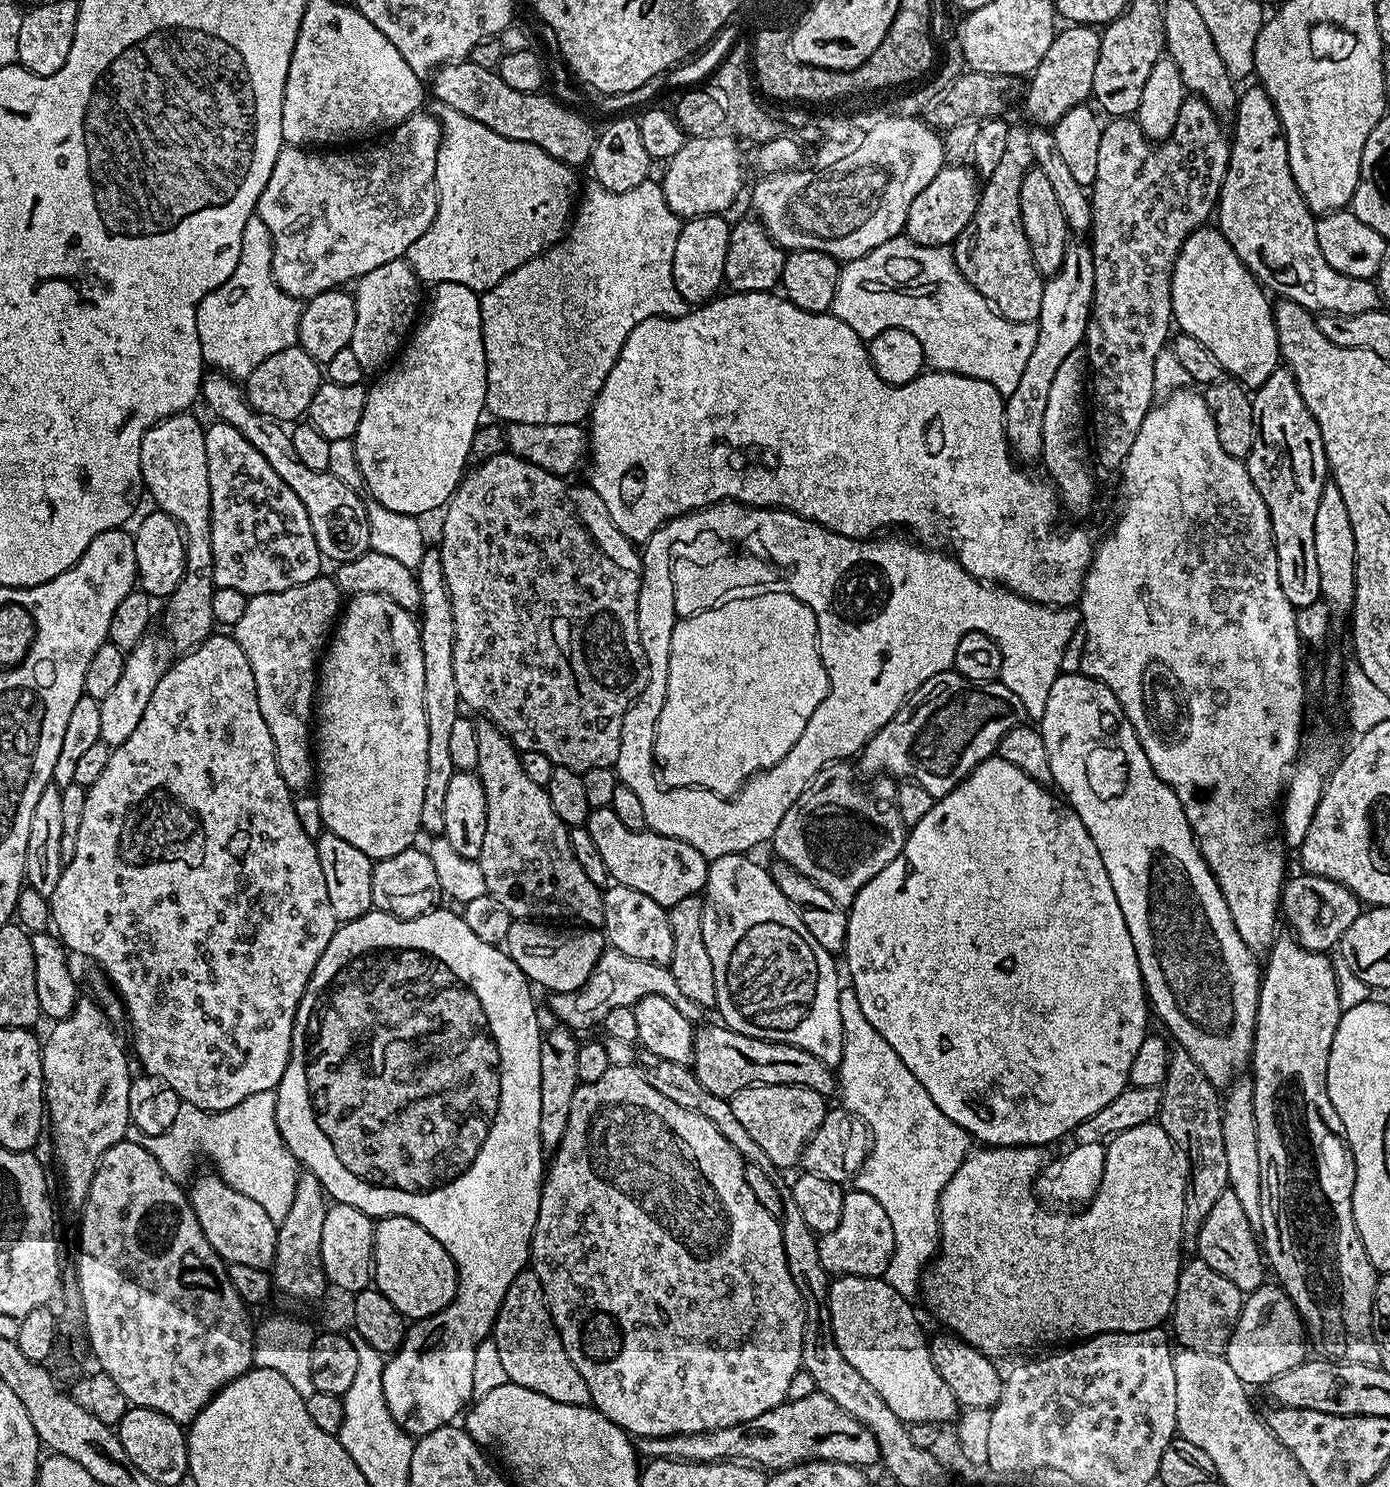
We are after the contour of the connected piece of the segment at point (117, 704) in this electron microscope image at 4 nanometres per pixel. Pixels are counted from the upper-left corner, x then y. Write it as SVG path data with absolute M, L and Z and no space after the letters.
M155 634L143 636L138 646L134 646L127 652L124 657L122 674L118 677L114 690L105 700L100 701L102 710L100 738L111 749L126 742L126 738L134 734L138 722L142 722L142 713L145 712L146 705L150 703L150 694L154 694L154 686L158 686L162 674L167 671L170 662L170 657L168 657L170 644L163 635L160 636L155 636Z

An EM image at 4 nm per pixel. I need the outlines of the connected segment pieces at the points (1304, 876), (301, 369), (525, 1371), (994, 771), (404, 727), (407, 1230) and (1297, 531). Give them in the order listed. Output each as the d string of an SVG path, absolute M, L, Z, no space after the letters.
M1305 872L1299 875L1289 877L1284 883L1280 896L1283 919L1285 916L1296 940L1306 949L1328 952L1339 943L1354 918L1362 915L1362 901L1348 888L1333 880Z
M293 346L270 354L246 378L246 399L248 405L261 416L268 416L277 422L296 422L307 413L310 402L322 383L322 368L306 350Z
M525 1270L510 1282L510 1290L506 1290L506 1298L502 1298L490 1336L496 1341L503 1369L511 1383L537 1391L566 1406L583 1408L591 1405L590 1386L586 1386L582 1374L578 1374L562 1346L562 1338L548 1313L548 1305L544 1303L542 1282L538 1282L536 1272Z
M999 758L985 760L983 764L976 767L975 772L970 773L963 782L958 784L953 792L939 797L933 803L930 814L926 814L926 818L911 825L900 856L894 858L894 862L890 862L890 866L886 866L886 870L882 870L882 874L874 874L874 878L870 878L870 882L866 882L866 886L862 886L862 890L858 890L852 907L847 909L848 925L846 926L846 942L842 959L848 963L848 976L852 979L849 980L850 987L856 991L858 1006L862 1006L862 1014L866 1014L866 1022L870 1022L870 1026L874 1026L874 1030L878 1030L878 1034L882 1034L882 1038L886 1038L886 1042L890 1042L890 1046L894 1046L894 1054L898 1054L898 1058L902 1058L902 1062L906 1062L910 1074L914 1074L914 1078L918 1078L918 1082L922 1082L922 1086L926 1086L926 1094L930 1094L930 1098L934 1098L934 1106L938 1106L938 1110L942 1110L942 1114L946 1114L946 1118L950 1118L950 1122L958 1122L958 1126L962 1126L962 1130L966 1130L973 1141L980 1140L976 1142L993 1148L1049 1146L1048 1144L1054 1143L1055 1140L1060 1140L1063 1136L1067 1137L1071 1134L1086 1118L1098 1114L1098 1110L1102 1110L1102 1106L1110 1106L1110 1102L1114 1102L1114 1098L1118 1098L1118 1094L1122 1094L1124 1089L1129 1087L1130 1062L1134 1062L1134 1054L1138 1054L1138 1046L1142 1046L1144 1037L1150 1032L1150 1028L1148 1028L1150 1005L1146 999L1143 976L1140 973L1138 958L1135 956L1130 931L1127 930L1126 918L1122 914L1122 906L1118 906L1118 898L1114 898L1114 890L1110 886L1110 874L1106 874L1106 866L1102 862L1098 846L1094 846L1094 838L1088 836L1087 830L1081 825L1078 814L1073 812L1059 795L1056 795L1057 797L1050 796L1047 791L1049 789L1045 785L1032 780L1018 766L1010 765Z
M378 594L353 596L347 601L342 615L334 629L334 635L318 665L318 703L314 708L314 768L318 773L320 789L320 813L324 819L324 828L346 838L350 846L358 846L373 862L385 860L417 843L416 832L421 831L422 794L426 794L426 710L422 706L422 646L420 645L420 626L417 617L398 602Z
M385 1216L377 1219L375 1226L372 1278L376 1291L386 1294L386 1298L394 1302L400 1315L412 1322L423 1322L426 1317L438 1314L443 1308L450 1306L450 1302L456 1296L456 1267L450 1254L446 1254L442 1242L426 1234L426 1230L418 1226L418 1222L405 1216Z
M1287 366L1276 367L1264 385L1255 389L1252 413L1254 442L1246 467L1270 514L1282 594L1286 594L1292 607L1299 610L1321 599L1318 558L1314 558L1314 517L1318 498L1322 498L1322 490L1330 476L1328 459L1318 422L1314 422L1314 414L1310 414L1294 374Z

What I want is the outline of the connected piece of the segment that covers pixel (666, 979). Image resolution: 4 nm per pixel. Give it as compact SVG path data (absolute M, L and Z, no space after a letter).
M611 946L605 947L603 954L598 958L596 968L592 971L592 977L581 988L573 992L558 992L551 997L552 1012L560 1019L557 1021L561 1025L581 1030L580 1028L592 1028L595 1024L597 1027L604 1021L606 1014L610 1014L610 1010L618 1010L618 1006L631 1008L647 996L661 996L674 1002L674 1006L682 1010L687 1020L696 1022L702 1015L700 1005L690 1002L690 998L686 998L686 994L678 990L678 982L674 982L671 967L630 958Z

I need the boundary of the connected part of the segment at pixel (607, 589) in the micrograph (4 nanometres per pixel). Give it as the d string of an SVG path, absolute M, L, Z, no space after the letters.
M503 451L496 456L491 456L489 460L484 460L475 465L465 475L464 479L456 485L456 492L446 505L444 516L444 537L438 541L440 549L440 557L442 558L442 574L446 578L446 590L450 594L450 606L454 610L454 634L456 641L454 642L454 682L458 682L458 694L460 695L460 703L465 709L473 708L474 711L484 711L489 721L495 724L509 740L512 745L520 752L537 752L538 754L546 754L546 758L550 758L550 762L562 768L569 768L578 773L588 772L592 768L612 768L618 758L618 746L620 745L620 735L622 734L622 718L626 714L626 710L630 710L630 706L638 698L638 694L642 694L642 690L646 690L646 682L648 681L648 663L646 662L646 654L642 654L642 642L638 642L638 590L640 589L640 577L635 571L627 572L622 565L616 560L611 560L598 545L592 541L592 536L586 529L580 525L578 517L572 513L572 508L568 505L568 492L564 489L565 481L561 477L556 476L552 472L542 470L542 466L534 466L534 462L524 460L520 456L515 456L513 452Z

